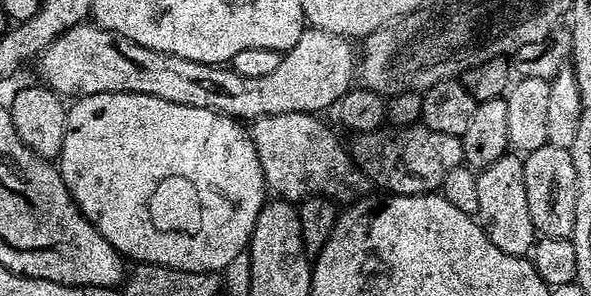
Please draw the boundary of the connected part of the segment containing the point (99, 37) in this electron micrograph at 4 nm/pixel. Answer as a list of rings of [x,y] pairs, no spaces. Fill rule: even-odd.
[[[86,21],[75,25],[75,29],[68,29],[55,41],[51,41],[51,45],[47,45],[45,49],[35,59],[35,66],[37,65],[37,75],[42,84],[51,88],[51,90],[57,92],[62,97],[80,97],[82,95],[94,95],[95,93],[143,93],[144,95],[150,95],[151,97],[163,97],[163,101],[175,101],[175,105],[191,105],[195,109],[211,109],[212,111],[218,111],[220,115],[227,115],[231,119],[238,121],[252,121],[255,119],[262,119],[268,115],[278,115],[279,113],[303,113],[304,111],[310,113],[322,113],[332,108],[338,101],[348,93],[349,88],[354,86],[355,76],[359,71],[359,55],[355,50],[353,51],[354,44],[350,40],[346,39],[343,35],[336,35],[335,33],[327,33],[323,29],[318,27],[306,26],[305,30],[301,32],[299,41],[295,41],[295,45],[291,45],[289,51],[282,54],[279,66],[271,73],[266,73],[264,77],[243,77],[239,73],[235,73],[232,66],[218,65],[216,63],[200,63],[199,61],[191,61],[187,57],[175,57],[171,53],[163,53],[162,51],[156,51],[155,49],[147,49],[143,45],[138,43],[132,43],[127,37],[122,35],[116,35],[114,31],[108,31],[102,27],[98,27],[96,23],[92,21]]]

